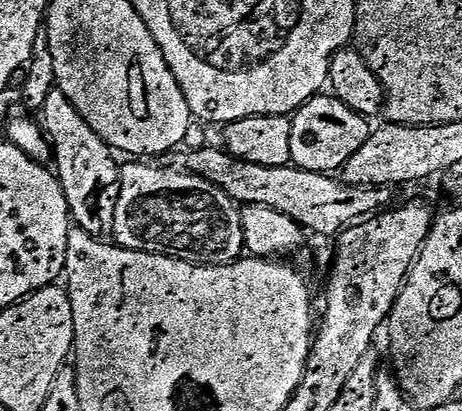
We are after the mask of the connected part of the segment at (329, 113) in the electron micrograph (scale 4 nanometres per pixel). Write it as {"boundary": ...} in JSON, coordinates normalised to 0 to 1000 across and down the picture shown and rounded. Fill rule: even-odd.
{"boundary":[[[688,231],[641,275],[630,292],[630,394],[641,409],[682,421],[727,423],[755,389],[779,375],[786,348],[794,348],[803,304],[777,282],[751,251],[719,231]]]}

